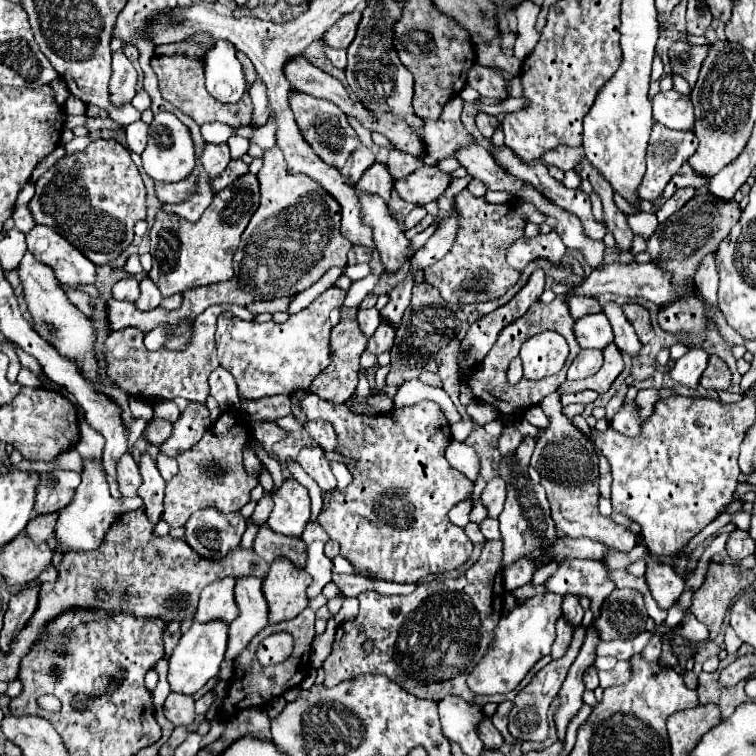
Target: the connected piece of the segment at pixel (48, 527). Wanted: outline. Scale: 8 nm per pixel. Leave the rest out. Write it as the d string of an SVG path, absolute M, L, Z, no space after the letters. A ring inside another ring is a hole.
M38 514L30 520L30 524L26 526L24 532L30 540L40 544L40 542L46 542L52 536L54 524L56 524L56 514Z

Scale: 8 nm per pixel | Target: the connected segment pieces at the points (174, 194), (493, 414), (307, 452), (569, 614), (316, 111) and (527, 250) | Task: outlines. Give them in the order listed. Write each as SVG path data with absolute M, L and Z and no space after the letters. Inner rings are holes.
M198 166L194 168L192 176L178 182L178 184L156 184L156 194L160 198L160 202L166 202L166 204L178 204L180 200L184 200L192 190L194 190L194 182L196 182L196 176L198 176Z
M472 400L466 408L466 414L480 426L484 426L486 422L492 422L492 420L498 418L498 410L490 408L488 404L482 404L480 400Z
M320 446L302 448L298 454L298 464L308 472L308 476L320 486L320 490L324 494L336 488L336 478L332 474L330 464L324 458L324 450Z
M564 596L564 600L562 600L562 612L564 612L566 620L576 628L582 622L582 616L584 616L584 610L580 606L578 596Z
M292 94L290 96L290 108L294 112L296 124L304 136L304 140L314 148L314 152L332 168L342 170L346 158L360 146L360 140L354 132L354 128L348 124L346 114L330 100L320 100L308 94Z
M552 230L550 234L540 234L536 238L520 238L508 250L508 264L516 270L522 270L532 260L548 260L556 266L564 266L566 246L560 236Z

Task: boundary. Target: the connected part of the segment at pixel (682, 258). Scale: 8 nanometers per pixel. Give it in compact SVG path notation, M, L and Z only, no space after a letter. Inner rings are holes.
M710 194L694 196L690 202L684 204L684 208L670 216L666 222L658 224L654 236L648 240L648 254L654 258L654 264L674 272L674 280L678 284L684 284L686 278L694 276L694 270L702 262L702 258L708 252L716 252L718 244L726 238L730 228L740 218L740 206L738 202L720 202Z

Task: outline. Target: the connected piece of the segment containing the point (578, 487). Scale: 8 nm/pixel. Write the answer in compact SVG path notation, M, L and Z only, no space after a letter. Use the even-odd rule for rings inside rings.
M548 394L540 408L544 414L550 416L550 426L540 432L536 450L532 454L532 466L542 476L542 486L548 494L550 506L552 506L552 520L556 522L558 530L566 536L586 536L594 542L606 544L610 550L618 552L630 552L636 546L636 534L628 526L616 524L610 518L602 516L598 512L598 456L594 444L566 418L560 410L560 394Z

